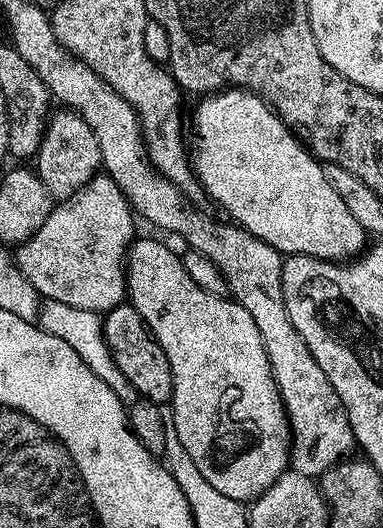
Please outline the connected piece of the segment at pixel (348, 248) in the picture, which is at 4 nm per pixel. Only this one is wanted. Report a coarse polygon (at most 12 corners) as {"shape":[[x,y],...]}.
{"shape":[[209,93],[191,166],[282,256],[349,261],[367,232],[264,98]]}

